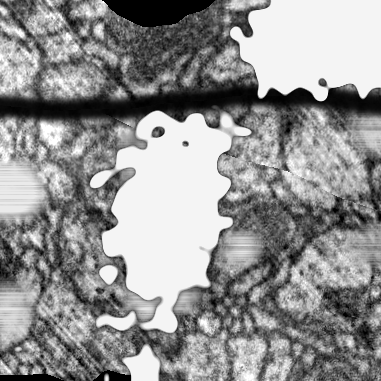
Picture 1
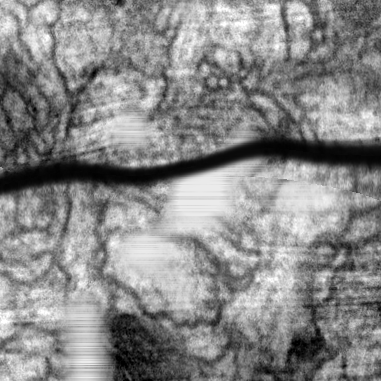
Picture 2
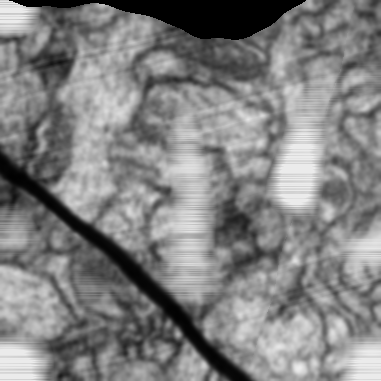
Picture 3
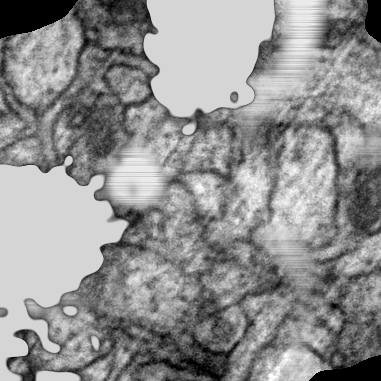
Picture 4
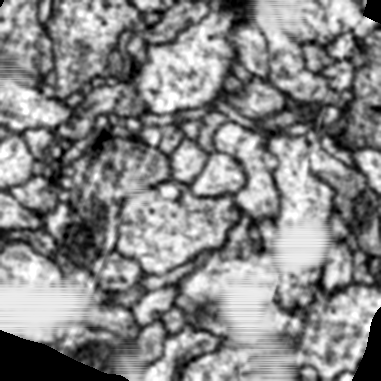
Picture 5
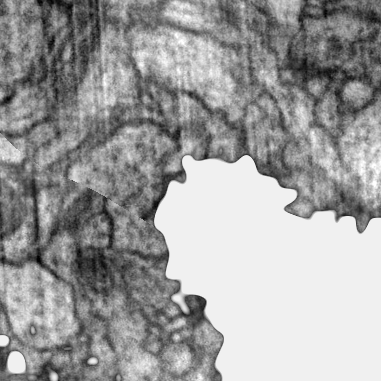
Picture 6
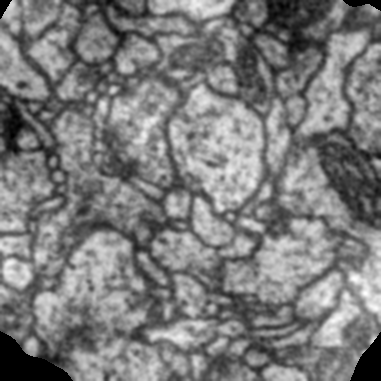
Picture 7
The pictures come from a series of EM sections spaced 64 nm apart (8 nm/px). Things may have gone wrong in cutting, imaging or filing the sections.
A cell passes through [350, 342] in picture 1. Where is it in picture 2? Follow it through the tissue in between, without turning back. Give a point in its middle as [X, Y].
[348, 51]

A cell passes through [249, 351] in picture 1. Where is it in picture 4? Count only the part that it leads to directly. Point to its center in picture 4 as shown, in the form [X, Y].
[28, 153]

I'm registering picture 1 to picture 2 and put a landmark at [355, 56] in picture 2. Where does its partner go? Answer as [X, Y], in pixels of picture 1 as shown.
[335, 329]

